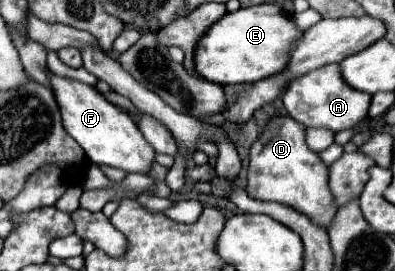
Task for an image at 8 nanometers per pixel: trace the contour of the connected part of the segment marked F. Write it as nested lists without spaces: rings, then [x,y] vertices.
[[[47,71],[55,101],[61,111],[65,131],[83,147],[87,159],[97,165],[111,165],[125,169],[127,173],[149,173],[153,165],[153,147],[145,141],[139,127],[133,123],[129,113],[109,103],[95,87],[81,81],[59,77]]]

